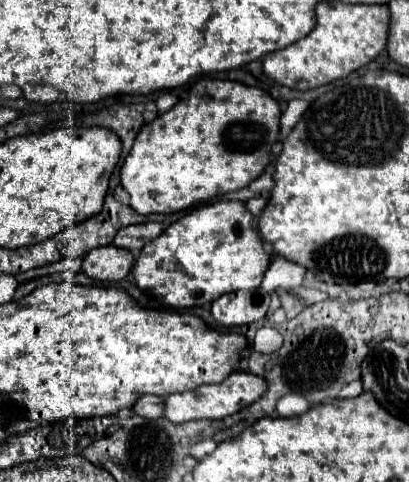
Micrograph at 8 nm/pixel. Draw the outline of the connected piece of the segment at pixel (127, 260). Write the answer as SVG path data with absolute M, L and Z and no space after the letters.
M105 245L83 257L83 271L97 281L121 281L133 267L135 255L121 247Z

